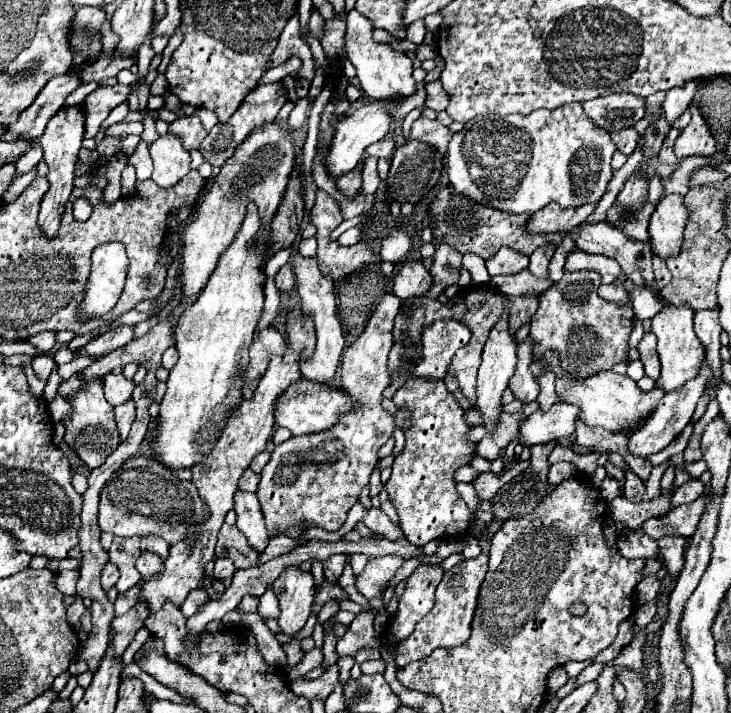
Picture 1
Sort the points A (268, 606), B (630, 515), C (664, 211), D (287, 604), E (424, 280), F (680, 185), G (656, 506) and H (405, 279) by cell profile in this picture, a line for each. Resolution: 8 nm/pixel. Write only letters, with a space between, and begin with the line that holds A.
A
B G
C
D
E H
F

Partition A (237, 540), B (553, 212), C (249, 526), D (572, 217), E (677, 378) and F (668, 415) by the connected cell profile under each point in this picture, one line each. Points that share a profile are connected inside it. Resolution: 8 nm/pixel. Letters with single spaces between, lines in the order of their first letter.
A
B D
C
E
F

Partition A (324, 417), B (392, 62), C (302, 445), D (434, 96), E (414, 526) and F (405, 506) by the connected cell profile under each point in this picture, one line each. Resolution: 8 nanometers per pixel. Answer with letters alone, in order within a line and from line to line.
A
B
C
D
E F

